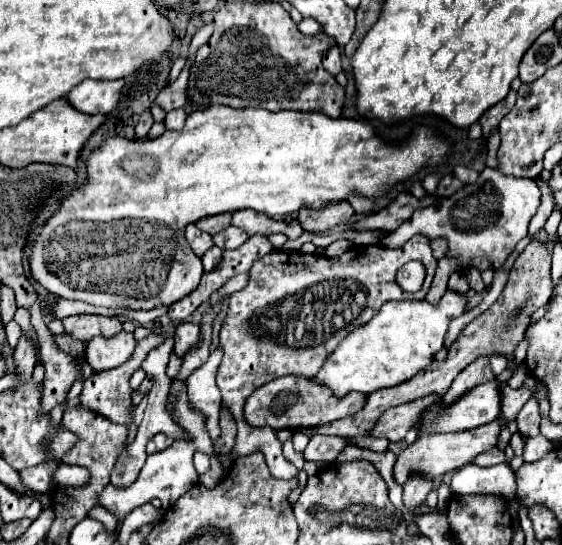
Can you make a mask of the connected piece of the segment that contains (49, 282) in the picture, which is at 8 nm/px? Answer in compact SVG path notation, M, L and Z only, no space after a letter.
M211 104L205 108L197 108L193 110L187 118L185 118L185 126L181 128L181 132L177 130L165 130L161 136L149 140L129 140L123 136L107 136L97 150L93 150L85 162L85 170L87 170L87 182L77 186L75 190L71 190L69 194L65 194L61 198L61 206L59 210L45 220L41 232L35 236L33 248L31 248L31 256L29 256L29 264L31 264L31 276L33 280L37 280L47 292L65 298L65 300L81 300L93 306L107 306L107 308L135 308L135 310L151 310L151 308L159 308L159 306L171 306L177 300L185 298L187 294L191 294L201 280L203 274L203 264L201 258L197 258L187 240L185 240L185 226L187 224L195 224L197 220L205 218L205 216L215 216L215 214L223 214L223 212L235 212L235 210L243 210L243 208L251 208L269 216L277 216L277 214L291 214L297 212L301 206L325 206L329 202L339 202L345 200L351 192L359 192L361 196L367 198L375 198L385 194L387 190L391 190L397 182L403 182L411 176L415 176L423 166L439 166L445 162L447 158L447 140L443 140L441 136L435 134L433 128L427 126L417 126L413 136L409 140L405 140L403 144L387 144L383 142L377 134L375 128L367 122L367 120L347 120L347 118L327 118L325 114L313 114L313 112L269 112L269 110L261 110L261 108L229 108L223 104Z

